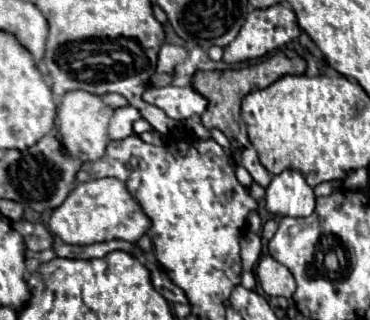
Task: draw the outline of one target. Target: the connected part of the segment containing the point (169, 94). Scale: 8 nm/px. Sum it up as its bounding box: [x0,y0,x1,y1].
[142,87,208,119]

